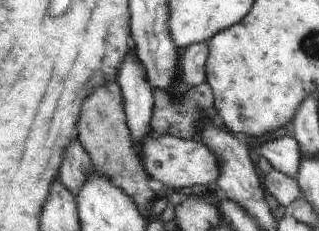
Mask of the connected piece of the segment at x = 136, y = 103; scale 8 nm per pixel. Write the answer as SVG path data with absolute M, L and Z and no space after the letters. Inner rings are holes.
M134 51L125 55L116 82L119 84L124 101L127 127L138 150L141 139L150 133L149 121L154 105L154 89L147 83L145 67L139 63Z

